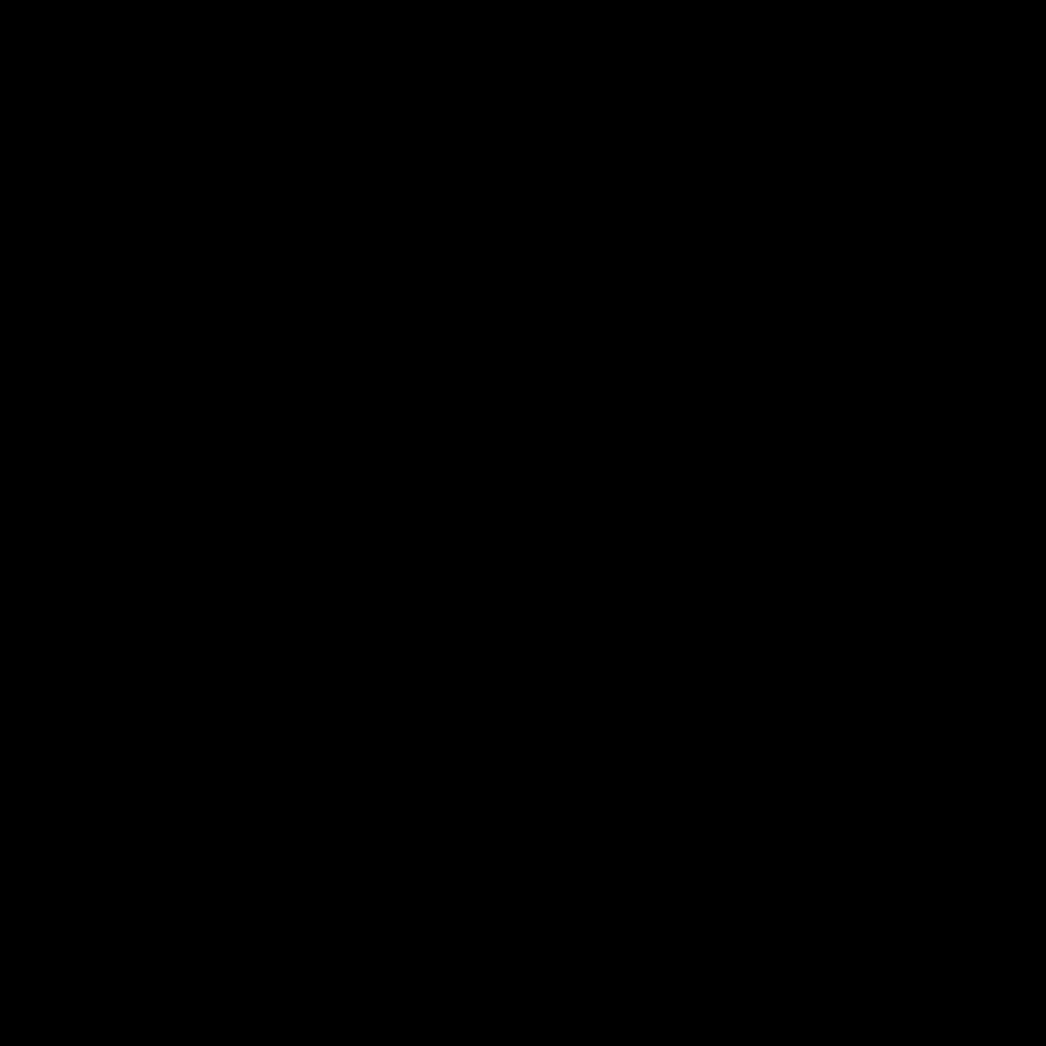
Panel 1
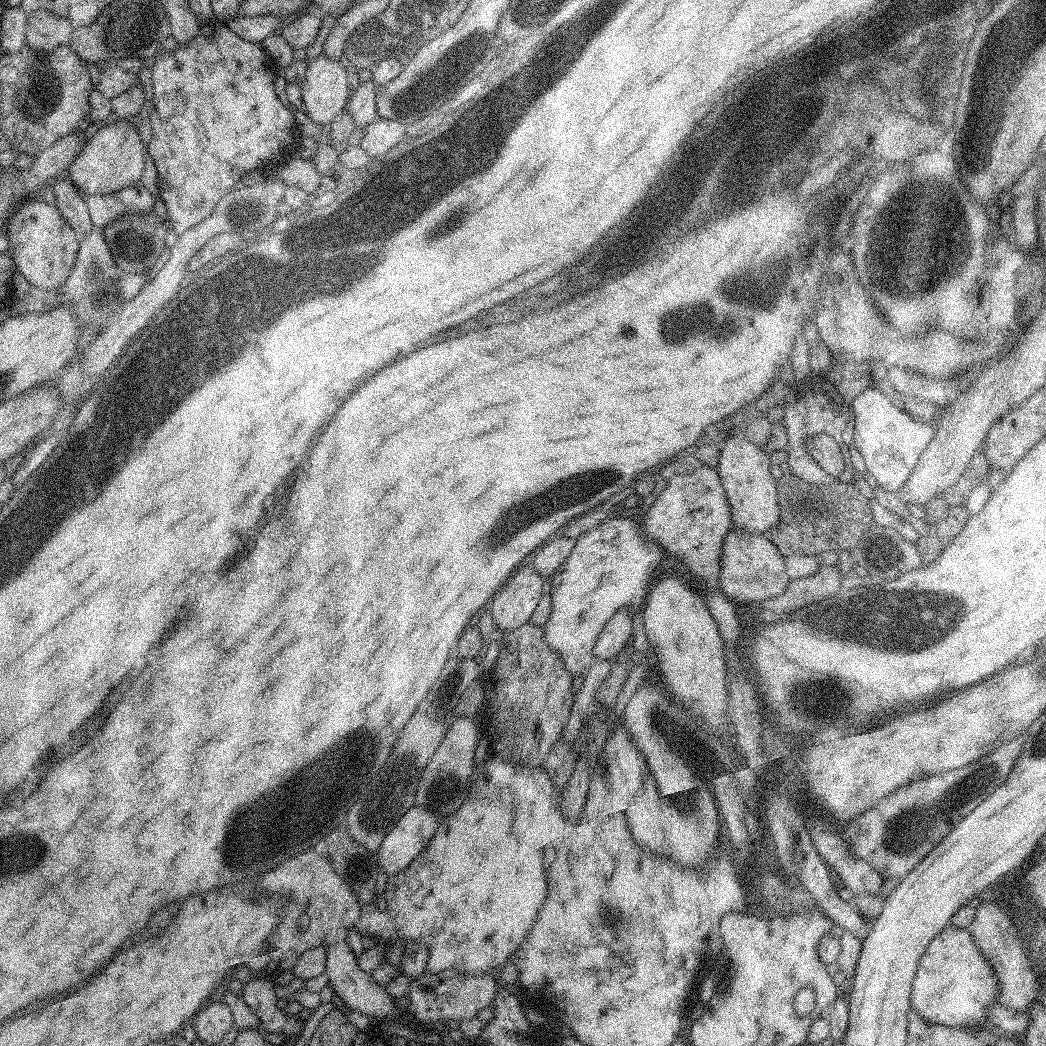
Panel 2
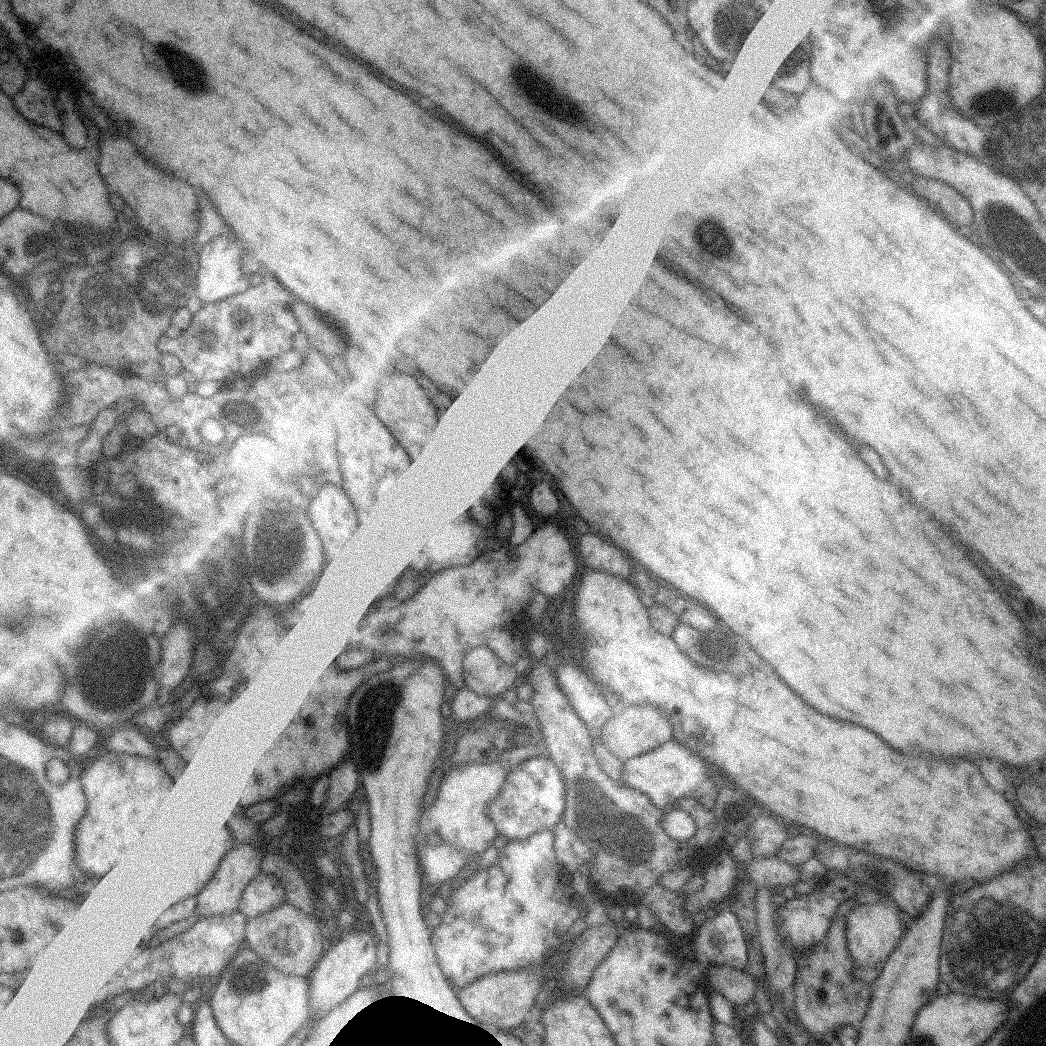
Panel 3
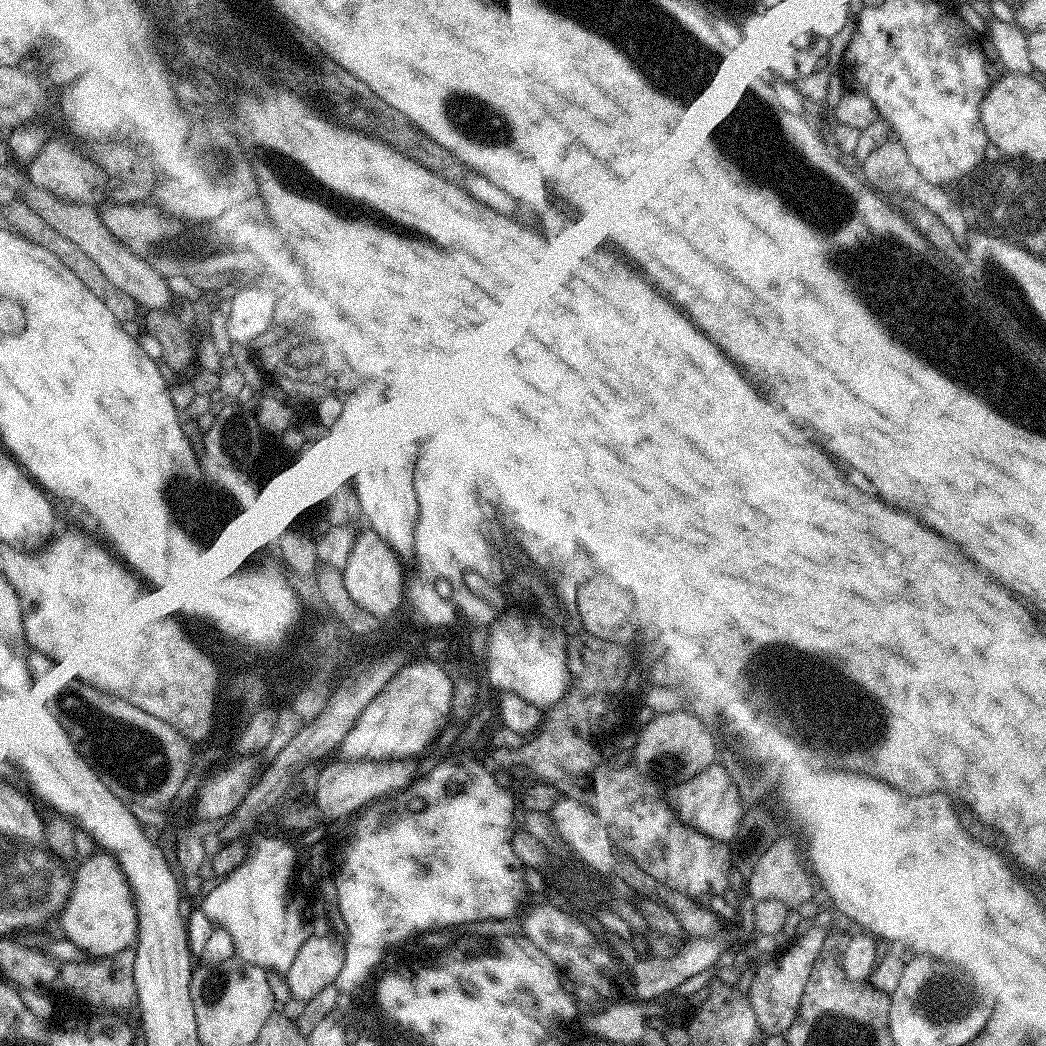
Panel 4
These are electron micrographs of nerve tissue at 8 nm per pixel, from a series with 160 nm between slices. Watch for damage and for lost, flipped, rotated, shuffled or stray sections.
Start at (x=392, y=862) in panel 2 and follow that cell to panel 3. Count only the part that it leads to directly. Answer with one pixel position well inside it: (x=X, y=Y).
(x=673, y=771)

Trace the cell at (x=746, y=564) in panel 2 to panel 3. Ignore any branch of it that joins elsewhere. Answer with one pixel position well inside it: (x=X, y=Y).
(x=335, y=515)

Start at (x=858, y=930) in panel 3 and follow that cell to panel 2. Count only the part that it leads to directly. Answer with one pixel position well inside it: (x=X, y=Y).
(x=215, y=1021)

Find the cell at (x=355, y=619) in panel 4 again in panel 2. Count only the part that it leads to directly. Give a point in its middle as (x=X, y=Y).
(x=800, y=589)

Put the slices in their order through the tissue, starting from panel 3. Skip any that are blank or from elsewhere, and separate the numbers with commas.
3, 4, 2

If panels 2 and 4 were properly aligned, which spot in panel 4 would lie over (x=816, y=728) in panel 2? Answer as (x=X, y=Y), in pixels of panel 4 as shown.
(x=281, y=703)

